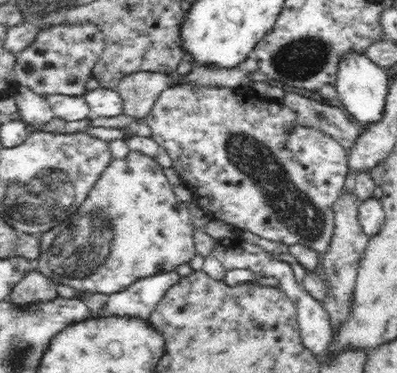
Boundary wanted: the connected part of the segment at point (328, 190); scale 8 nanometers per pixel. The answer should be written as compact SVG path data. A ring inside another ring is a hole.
M175 83L161 91L145 121L152 130L151 138L158 142L171 157L171 167L178 172L180 179L190 189L193 199L208 213L213 220L220 220L226 224L239 228L241 231L249 231L264 240L278 241L286 245L305 245L318 252L320 255L328 251L332 242L335 229L334 205L344 191L344 180L348 175L349 148L344 147L339 141L330 137L321 130L310 126L300 125L297 121L297 113L278 102L263 102L257 97L247 98L237 94L230 87L220 85L194 85Z

